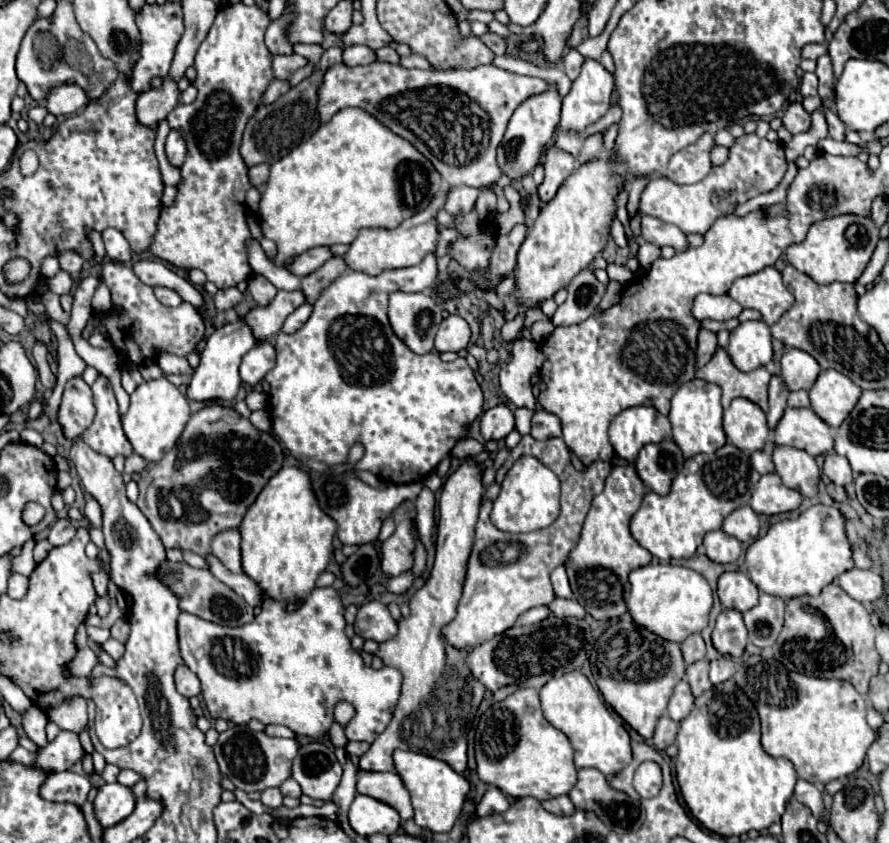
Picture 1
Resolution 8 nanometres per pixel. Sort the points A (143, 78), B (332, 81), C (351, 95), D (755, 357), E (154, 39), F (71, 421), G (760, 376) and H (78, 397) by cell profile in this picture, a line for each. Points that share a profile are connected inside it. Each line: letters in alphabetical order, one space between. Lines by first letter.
A E
B C
D
F H
G

